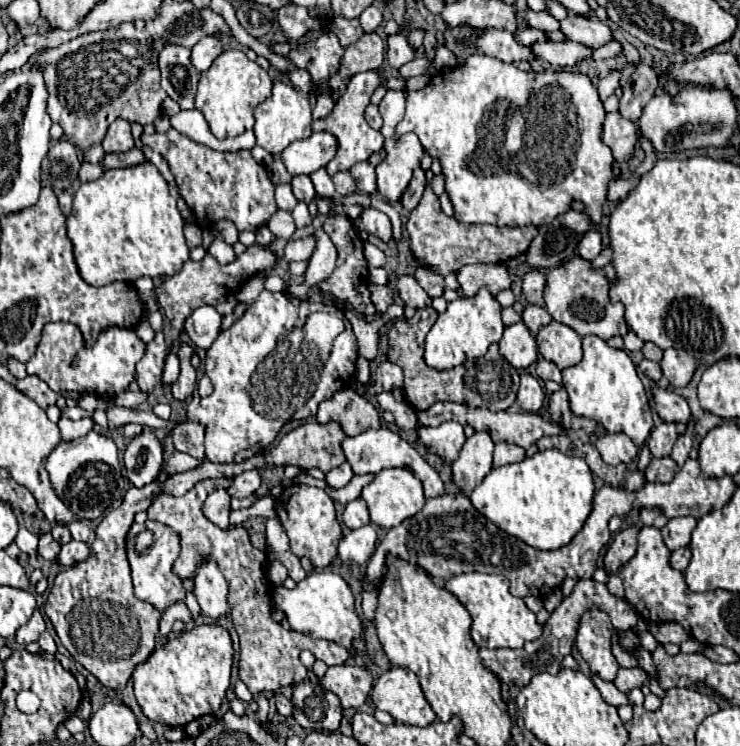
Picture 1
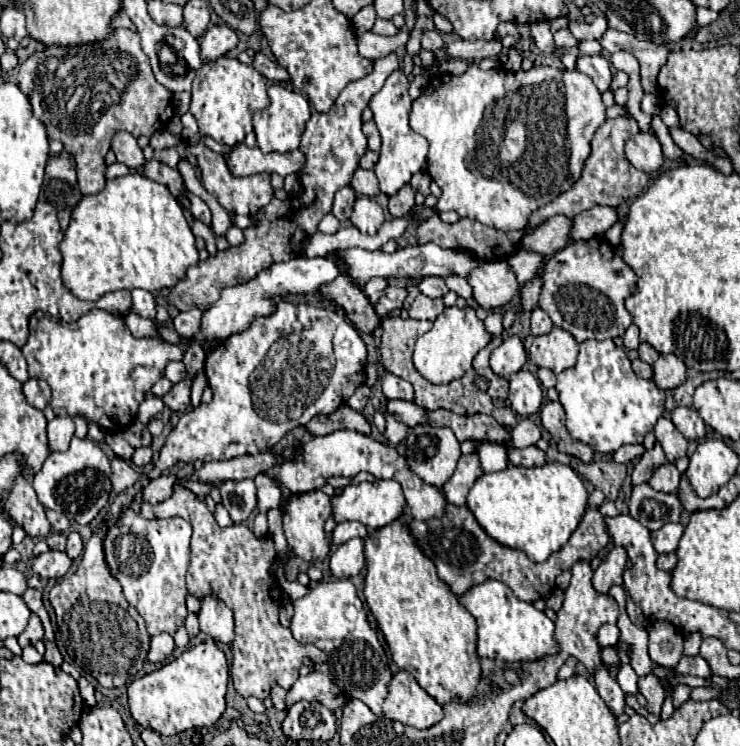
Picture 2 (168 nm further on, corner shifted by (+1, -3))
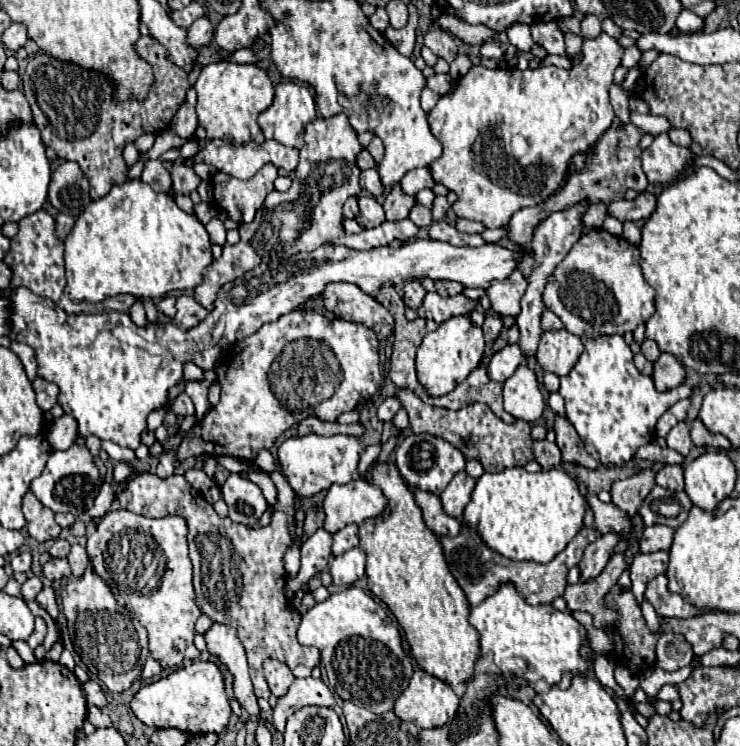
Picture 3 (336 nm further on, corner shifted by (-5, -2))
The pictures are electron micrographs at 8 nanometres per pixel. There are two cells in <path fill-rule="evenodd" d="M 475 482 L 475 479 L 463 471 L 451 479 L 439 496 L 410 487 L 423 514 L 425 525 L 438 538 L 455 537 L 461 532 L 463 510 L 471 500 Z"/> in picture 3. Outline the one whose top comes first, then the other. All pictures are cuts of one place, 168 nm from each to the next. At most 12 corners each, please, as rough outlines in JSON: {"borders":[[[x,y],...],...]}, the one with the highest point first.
{"borders":[[[465,471],[440,493],[443,511],[462,520],[476,480]],[[410,487],[425,525],[455,537],[462,520],[443,511],[438,495]]]}

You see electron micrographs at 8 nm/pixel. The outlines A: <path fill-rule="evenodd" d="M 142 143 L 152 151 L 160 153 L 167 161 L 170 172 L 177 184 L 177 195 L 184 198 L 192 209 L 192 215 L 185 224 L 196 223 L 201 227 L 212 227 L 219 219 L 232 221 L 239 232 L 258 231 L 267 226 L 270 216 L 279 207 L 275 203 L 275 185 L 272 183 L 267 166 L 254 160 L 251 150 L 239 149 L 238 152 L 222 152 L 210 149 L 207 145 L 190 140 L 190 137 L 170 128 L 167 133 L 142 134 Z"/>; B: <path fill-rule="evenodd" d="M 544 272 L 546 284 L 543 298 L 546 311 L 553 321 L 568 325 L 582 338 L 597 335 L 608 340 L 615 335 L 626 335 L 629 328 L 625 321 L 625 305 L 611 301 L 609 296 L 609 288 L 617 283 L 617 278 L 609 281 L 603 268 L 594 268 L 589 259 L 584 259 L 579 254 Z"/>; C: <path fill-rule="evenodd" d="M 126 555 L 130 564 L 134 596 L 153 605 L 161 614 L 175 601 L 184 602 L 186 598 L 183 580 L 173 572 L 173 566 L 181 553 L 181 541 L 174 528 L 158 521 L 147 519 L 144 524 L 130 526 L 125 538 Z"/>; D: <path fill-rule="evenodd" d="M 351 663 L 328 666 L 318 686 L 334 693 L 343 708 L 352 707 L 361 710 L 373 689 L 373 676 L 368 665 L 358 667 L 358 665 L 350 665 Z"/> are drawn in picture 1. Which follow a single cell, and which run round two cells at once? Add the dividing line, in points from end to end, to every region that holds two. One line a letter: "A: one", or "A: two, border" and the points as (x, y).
A: one
B: one
C: one
D: one

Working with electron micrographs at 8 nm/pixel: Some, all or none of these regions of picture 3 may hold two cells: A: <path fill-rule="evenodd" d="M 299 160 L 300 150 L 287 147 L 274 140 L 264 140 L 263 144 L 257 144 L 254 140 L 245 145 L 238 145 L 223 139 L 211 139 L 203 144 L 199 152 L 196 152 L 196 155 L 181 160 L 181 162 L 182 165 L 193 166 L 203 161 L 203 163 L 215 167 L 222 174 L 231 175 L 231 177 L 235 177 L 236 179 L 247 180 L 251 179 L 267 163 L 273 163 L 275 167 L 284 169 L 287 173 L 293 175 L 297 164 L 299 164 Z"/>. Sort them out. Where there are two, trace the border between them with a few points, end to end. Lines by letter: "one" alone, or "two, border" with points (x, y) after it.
A: one

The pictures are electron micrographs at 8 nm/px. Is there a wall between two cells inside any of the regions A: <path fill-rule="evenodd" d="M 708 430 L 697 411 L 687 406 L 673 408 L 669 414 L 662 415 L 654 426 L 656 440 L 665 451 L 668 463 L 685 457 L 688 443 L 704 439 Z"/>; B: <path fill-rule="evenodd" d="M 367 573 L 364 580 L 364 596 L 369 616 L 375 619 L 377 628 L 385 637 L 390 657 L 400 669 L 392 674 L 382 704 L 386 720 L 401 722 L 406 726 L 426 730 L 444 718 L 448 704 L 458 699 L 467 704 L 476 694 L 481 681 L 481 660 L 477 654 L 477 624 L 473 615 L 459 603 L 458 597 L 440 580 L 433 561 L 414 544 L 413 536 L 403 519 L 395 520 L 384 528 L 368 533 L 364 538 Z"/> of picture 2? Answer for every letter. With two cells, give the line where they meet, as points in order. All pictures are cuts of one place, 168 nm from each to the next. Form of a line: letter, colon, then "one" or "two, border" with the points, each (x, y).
A: two, border (669, 414), (670, 421), (690, 442)
B: two, border (400, 670), (405, 669), (408, 671), (441, 706), (446, 708)

